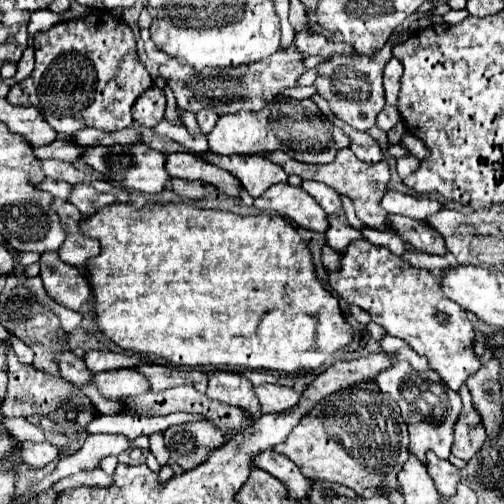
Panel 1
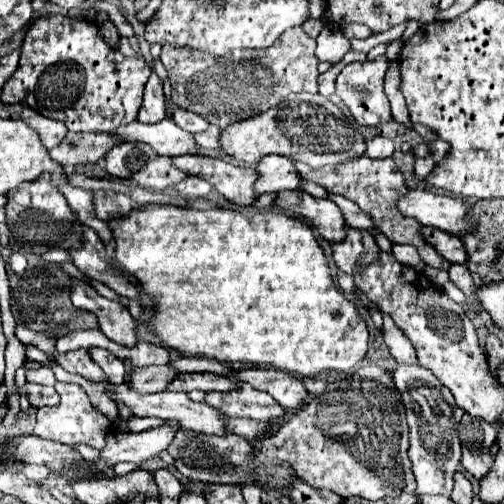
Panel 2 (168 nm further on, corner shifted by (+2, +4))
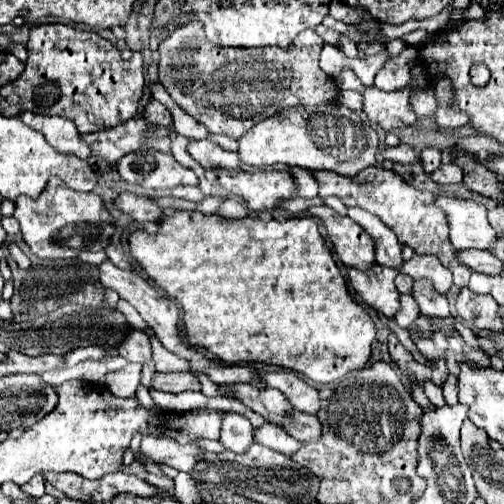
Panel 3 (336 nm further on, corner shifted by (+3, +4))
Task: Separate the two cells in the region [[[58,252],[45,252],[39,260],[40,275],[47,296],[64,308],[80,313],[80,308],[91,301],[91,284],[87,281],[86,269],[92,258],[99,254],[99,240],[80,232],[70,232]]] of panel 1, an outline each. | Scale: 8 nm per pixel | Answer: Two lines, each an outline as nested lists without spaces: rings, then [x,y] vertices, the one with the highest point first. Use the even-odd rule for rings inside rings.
[[[80,228],[74,234],[68,230],[68,236],[65,239],[57,252],[59,258],[70,266],[86,271],[91,259],[99,254],[99,240],[86,236],[86,234],[80,232]]]
[[[56,251],[43,253],[39,262],[39,278],[47,296],[60,306],[80,313],[80,308],[91,301],[86,271],[62,262]]]

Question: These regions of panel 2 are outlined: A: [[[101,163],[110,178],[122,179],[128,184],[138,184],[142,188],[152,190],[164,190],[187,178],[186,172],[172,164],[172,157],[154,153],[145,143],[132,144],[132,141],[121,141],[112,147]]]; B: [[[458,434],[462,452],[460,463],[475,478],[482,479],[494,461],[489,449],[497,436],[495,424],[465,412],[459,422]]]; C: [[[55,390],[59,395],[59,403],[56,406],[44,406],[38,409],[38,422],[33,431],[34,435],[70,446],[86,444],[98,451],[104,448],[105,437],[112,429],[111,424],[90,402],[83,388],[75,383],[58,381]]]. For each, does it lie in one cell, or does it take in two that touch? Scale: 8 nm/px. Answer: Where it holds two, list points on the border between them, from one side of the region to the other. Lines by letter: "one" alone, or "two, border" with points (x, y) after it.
A: one
B: one
C: one

